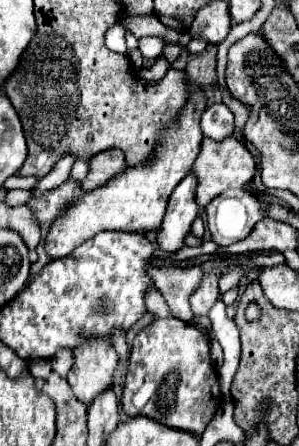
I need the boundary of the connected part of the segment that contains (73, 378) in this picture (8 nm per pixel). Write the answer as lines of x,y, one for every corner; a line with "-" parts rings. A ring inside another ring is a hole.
91,341
83,347
75,349
75,363
67,375
67,381
85,405
91,405
91,401
113,387
113,373
117,369
117,353
111,345
105,341

